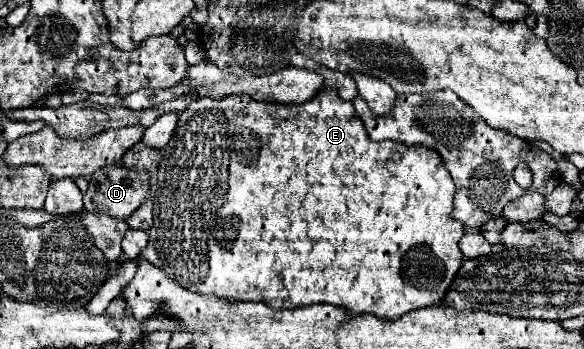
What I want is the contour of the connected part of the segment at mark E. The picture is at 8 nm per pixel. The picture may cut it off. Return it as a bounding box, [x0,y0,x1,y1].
[140,88,464,320]

